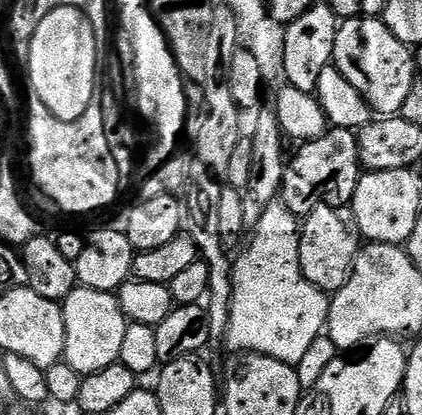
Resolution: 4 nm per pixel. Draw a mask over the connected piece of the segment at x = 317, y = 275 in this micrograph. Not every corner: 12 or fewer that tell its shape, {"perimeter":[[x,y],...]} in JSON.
{"perimeter":[[314,208],[300,228],[300,267],[341,290],[362,239],[351,209]]}

